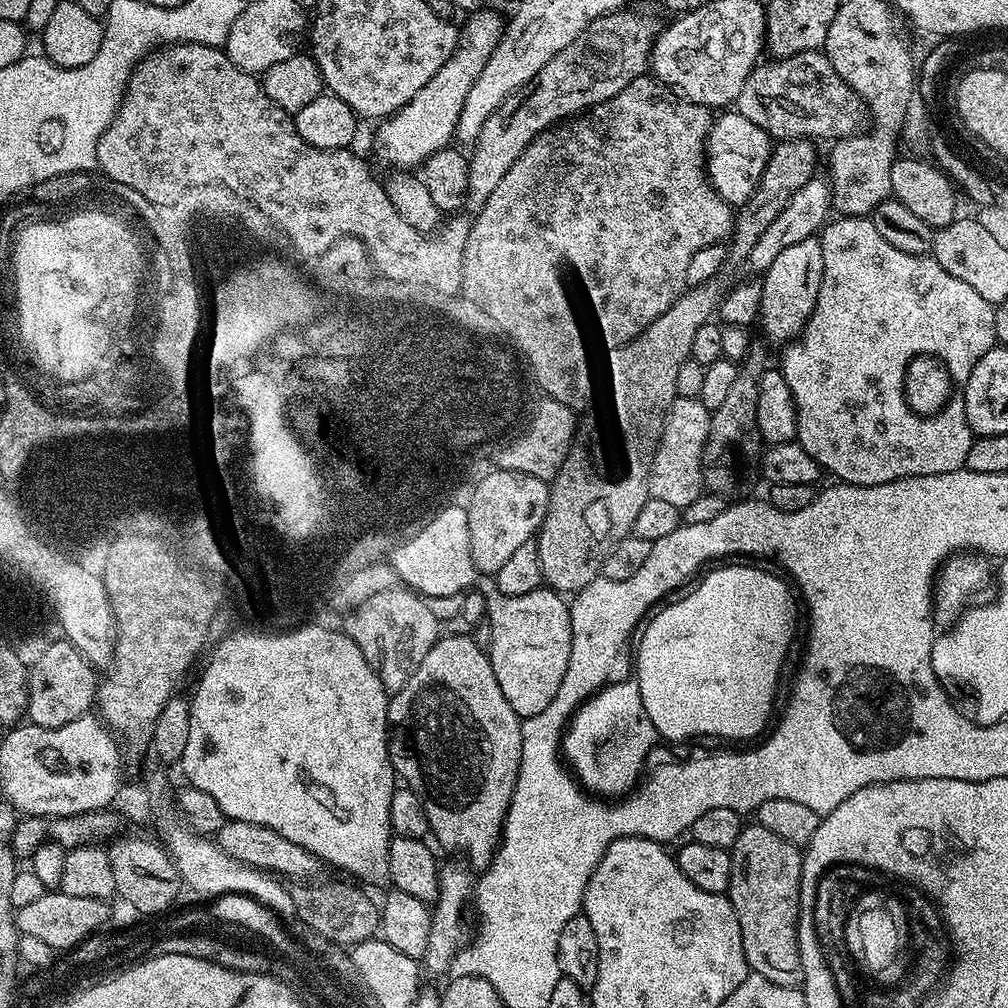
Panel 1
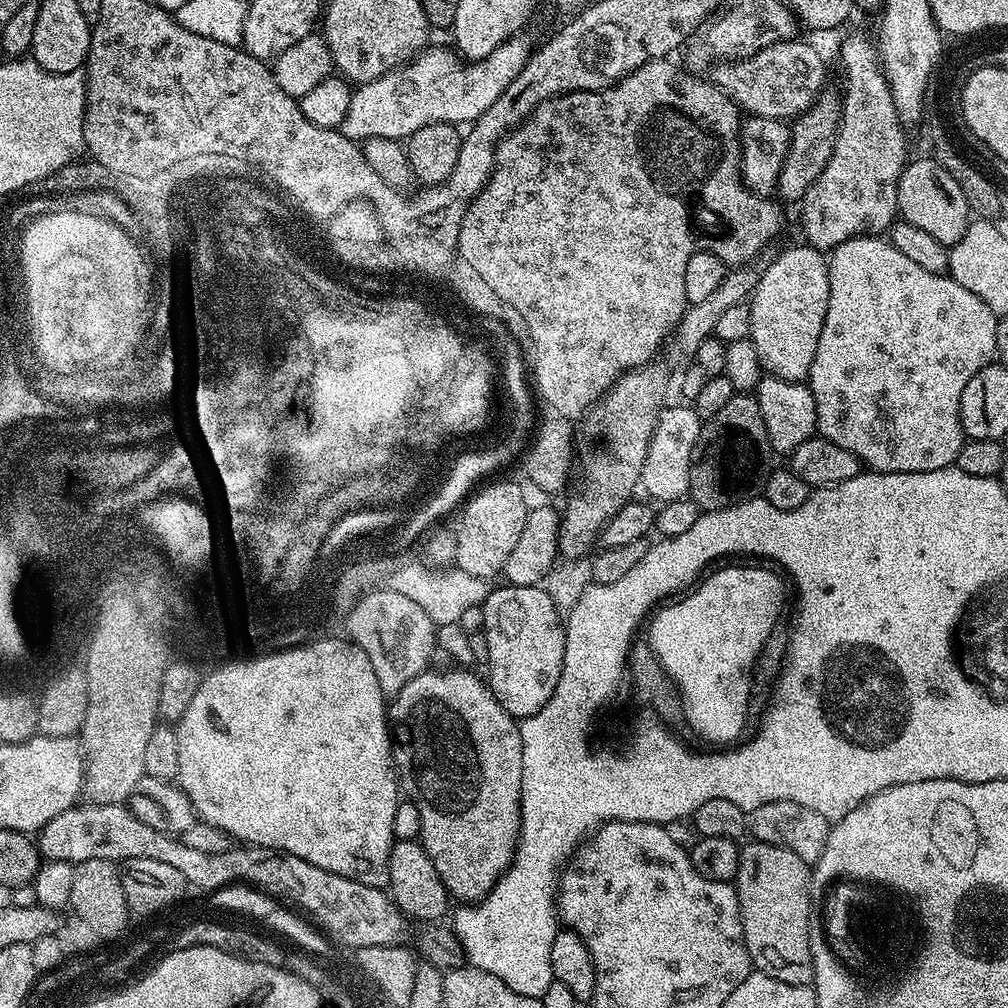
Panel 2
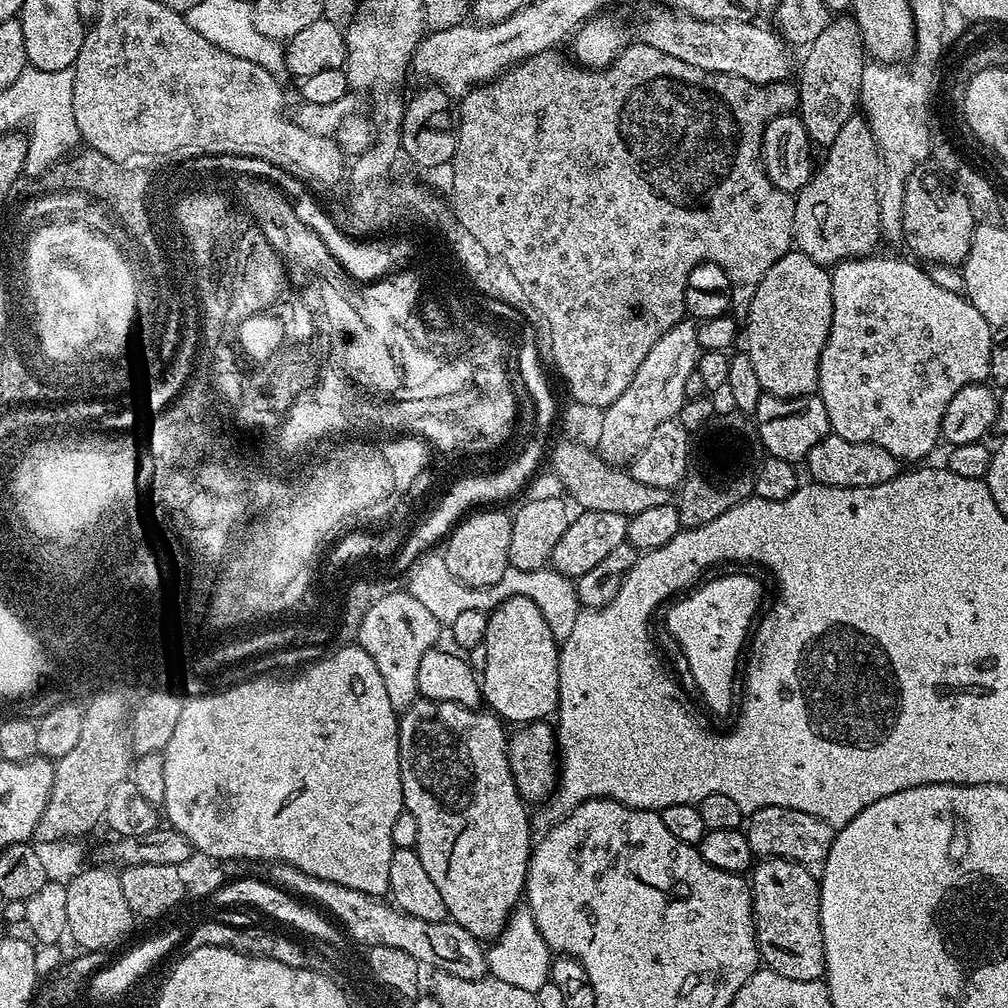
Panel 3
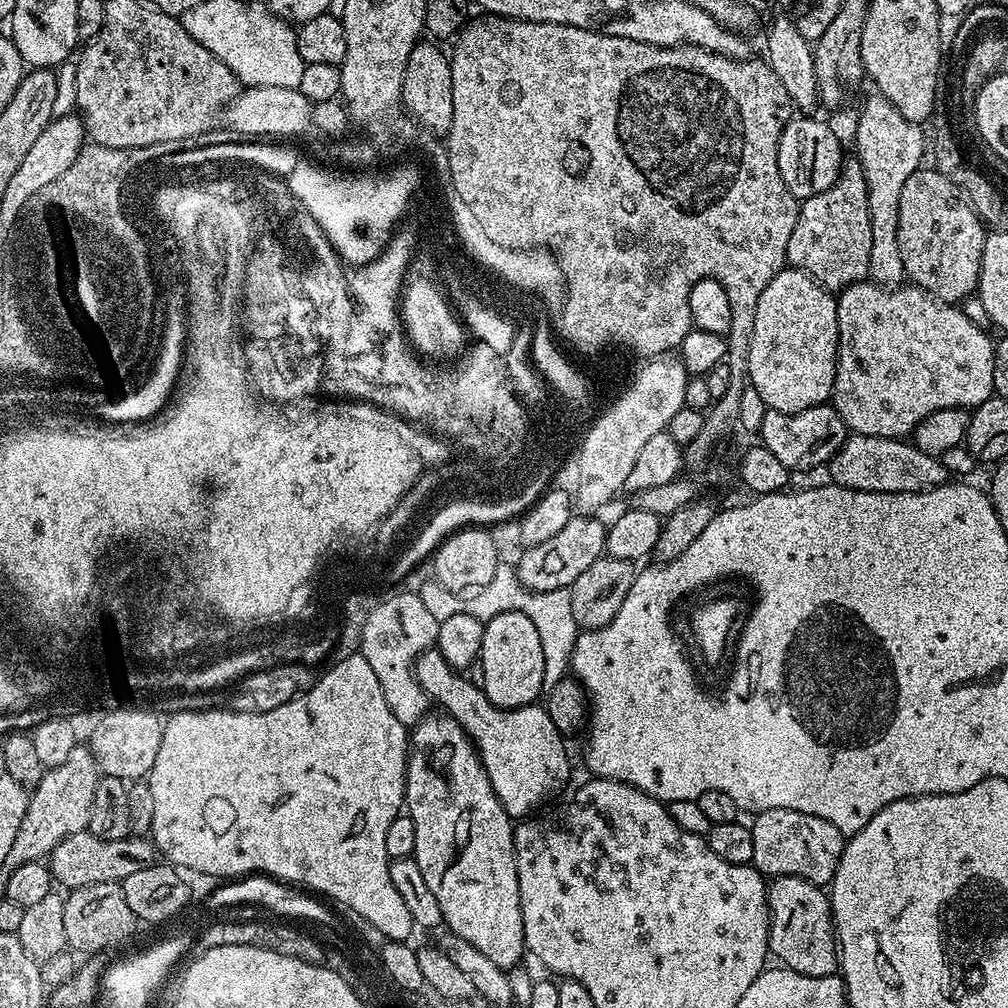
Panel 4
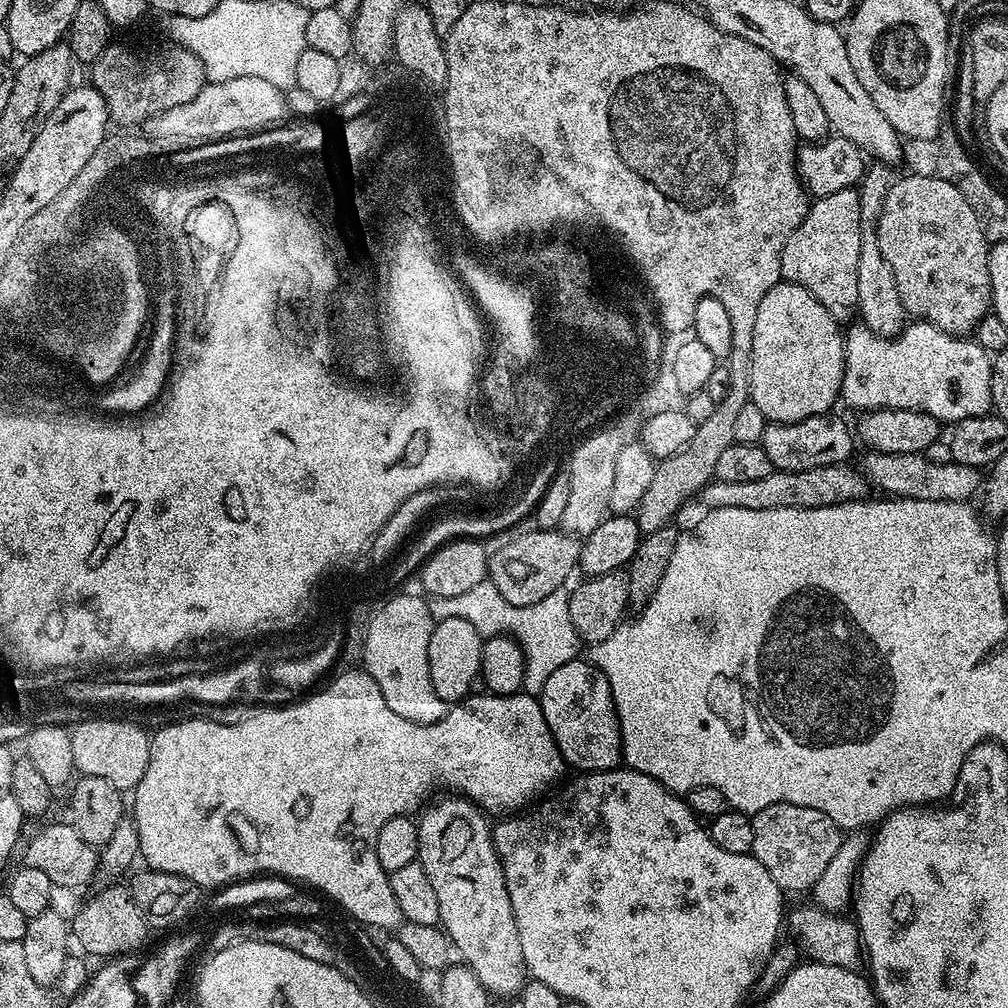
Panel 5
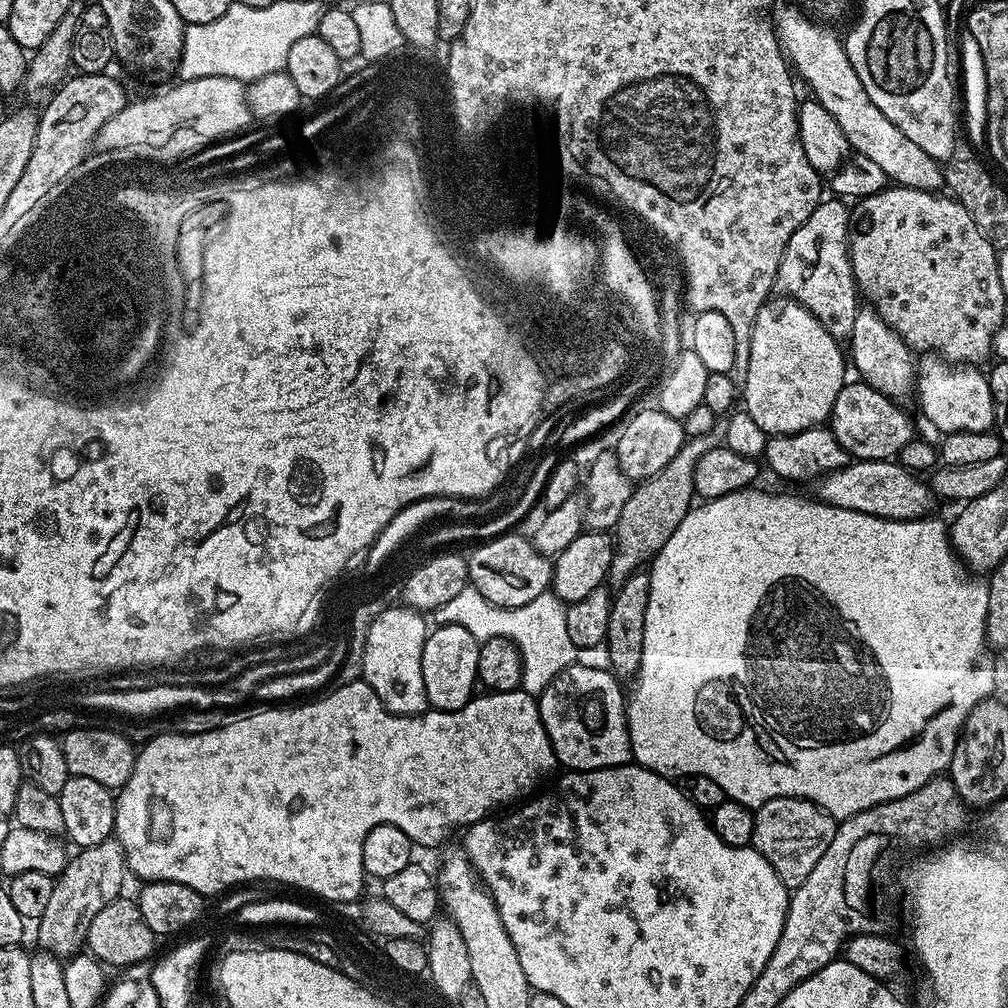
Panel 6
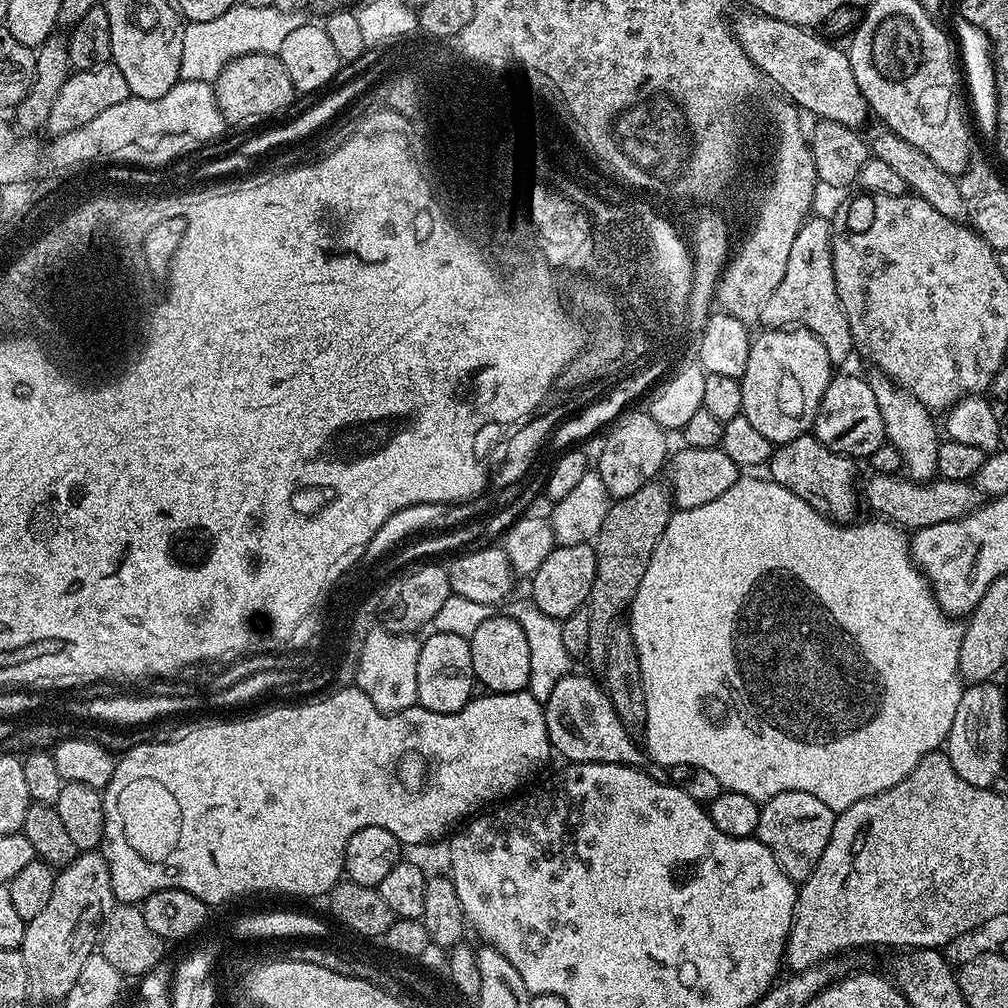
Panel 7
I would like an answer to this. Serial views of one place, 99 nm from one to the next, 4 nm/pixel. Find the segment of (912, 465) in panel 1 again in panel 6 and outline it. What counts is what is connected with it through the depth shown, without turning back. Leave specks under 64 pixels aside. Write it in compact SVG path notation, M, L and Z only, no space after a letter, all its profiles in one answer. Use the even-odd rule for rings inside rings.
M924 358L919 361L914 392L917 397L920 395L920 408L924 411L925 418L940 434L993 431L996 411L992 387L988 384L988 376L980 371L976 366L954 364L939 358Z

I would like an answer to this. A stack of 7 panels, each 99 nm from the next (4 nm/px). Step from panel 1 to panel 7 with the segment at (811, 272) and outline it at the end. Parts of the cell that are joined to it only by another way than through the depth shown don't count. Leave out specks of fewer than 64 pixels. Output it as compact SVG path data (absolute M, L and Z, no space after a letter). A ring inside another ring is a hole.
M770 328L761 333L753 339L746 370L739 378L742 415L750 418L752 425L765 438L770 438L773 446L779 446L813 431L834 366L830 354L826 354L826 346L808 328Z

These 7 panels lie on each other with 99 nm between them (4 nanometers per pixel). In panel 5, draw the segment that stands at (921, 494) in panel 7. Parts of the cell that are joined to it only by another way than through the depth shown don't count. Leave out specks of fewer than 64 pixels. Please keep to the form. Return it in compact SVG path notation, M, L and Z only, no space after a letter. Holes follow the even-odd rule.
M845 462L842 464L831 464L830 466L822 466L821 468L815 468L814 470L798 470L797 472L781 472L774 470L770 474L766 474L766 478L757 478L755 482L726 482L725 480L713 479L711 484L705 486L700 491L698 500L705 505L705 509L711 510L714 508L729 508L730 506L738 506L738 510L782 510L783 508L817 508L818 506L834 506L835 504L845 504L851 500L863 500L869 495L870 485L867 476L864 475L863 471L859 467L851 468L851 463Z

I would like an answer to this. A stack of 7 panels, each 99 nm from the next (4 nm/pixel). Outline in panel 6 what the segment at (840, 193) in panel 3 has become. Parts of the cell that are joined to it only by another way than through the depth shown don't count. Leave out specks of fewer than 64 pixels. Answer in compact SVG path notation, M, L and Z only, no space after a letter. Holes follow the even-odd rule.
M821 199L814 214L810 214L794 234L790 234L790 242L782 254L776 275L775 291L781 297L806 306L806 310L810 310L810 314L830 330L835 340L841 342L851 337L858 311L858 289L848 249L848 233L853 219L853 213L843 199Z

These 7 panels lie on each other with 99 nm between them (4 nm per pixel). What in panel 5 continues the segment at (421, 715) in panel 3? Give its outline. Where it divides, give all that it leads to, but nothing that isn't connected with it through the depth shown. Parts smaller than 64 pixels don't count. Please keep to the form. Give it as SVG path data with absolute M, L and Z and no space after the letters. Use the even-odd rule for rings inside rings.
M448 794L445 797L445 800L437 799L429 803L419 813L418 863L422 870L426 870L430 886L434 886L434 894L438 898L440 924L448 934L451 947L460 951L459 959L474 970L478 982L482 982L482 986L490 994L500 998L515 997L524 989L526 969L522 958L522 941L518 939L518 922L514 922L514 906L510 906L510 894L506 890L502 862L492 841L493 825L489 817L472 801L459 794Z

